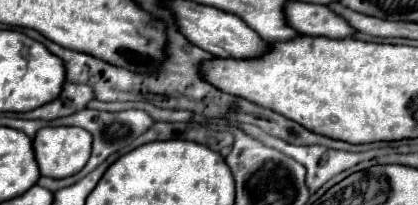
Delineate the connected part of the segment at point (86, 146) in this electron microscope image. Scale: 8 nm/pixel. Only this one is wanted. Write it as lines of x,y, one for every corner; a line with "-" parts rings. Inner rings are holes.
42,127
34,137
40,175
62,179
78,173
90,157
90,133
80,127

